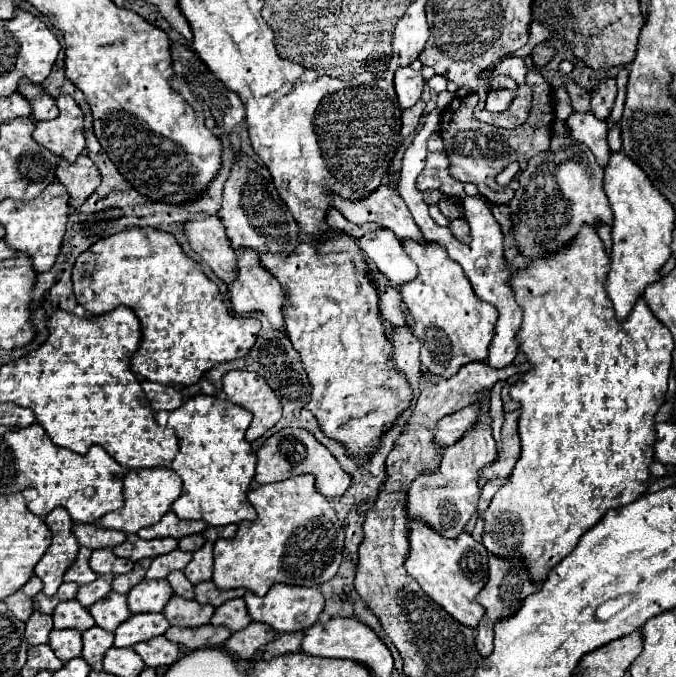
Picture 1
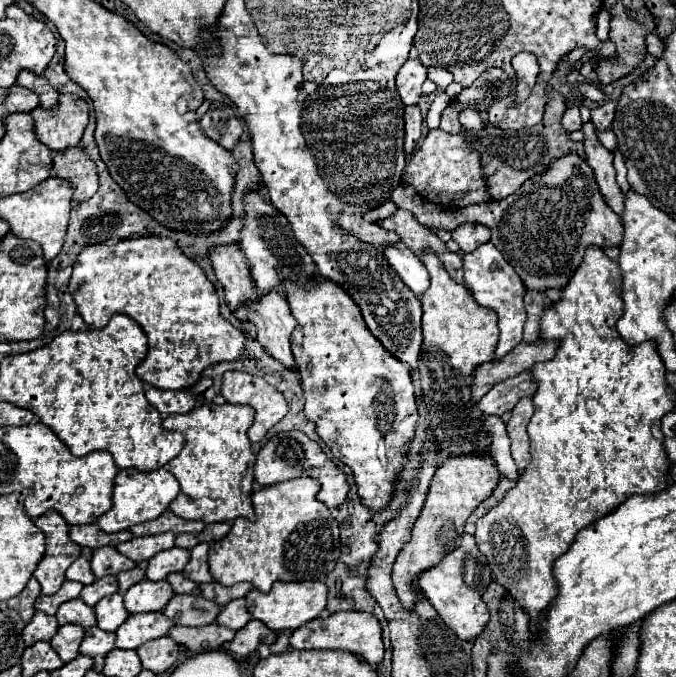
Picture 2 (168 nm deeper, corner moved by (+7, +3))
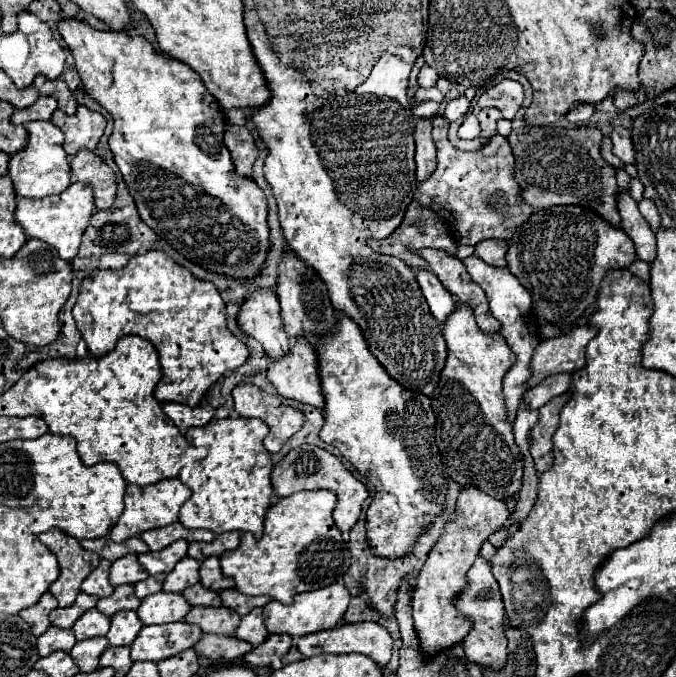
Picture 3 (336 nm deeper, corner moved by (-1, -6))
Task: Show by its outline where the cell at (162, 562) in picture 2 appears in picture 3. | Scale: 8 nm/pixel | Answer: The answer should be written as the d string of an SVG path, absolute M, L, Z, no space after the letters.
M190 556L182 558L174 566L174 570L166 576L162 590L166 590L166 592L182 592L186 586L198 584L198 580L200 580L198 568L200 568L200 562L198 560L194 560Z

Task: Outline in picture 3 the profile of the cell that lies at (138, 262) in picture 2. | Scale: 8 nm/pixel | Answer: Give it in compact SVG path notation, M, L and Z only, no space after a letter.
M162 250L130 258L122 270L94 270L80 284L80 296L74 304L74 320L92 354L106 354L114 348L116 338L138 334L154 344L160 356L162 378L156 384L154 396L158 402L180 402L198 406L206 390L230 370L240 368L248 360L248 346L226 328L226 304L212 282L196 278L188 268L176 264Z

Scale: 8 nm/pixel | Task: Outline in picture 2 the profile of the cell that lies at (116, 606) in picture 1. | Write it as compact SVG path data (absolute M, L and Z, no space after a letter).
M114 593L112 597L106 597L104 601L98 601L94 611L96 611L98 627L104 629L104 631L116 631L130 615L124 607L124 601L122 601L120 593Z

